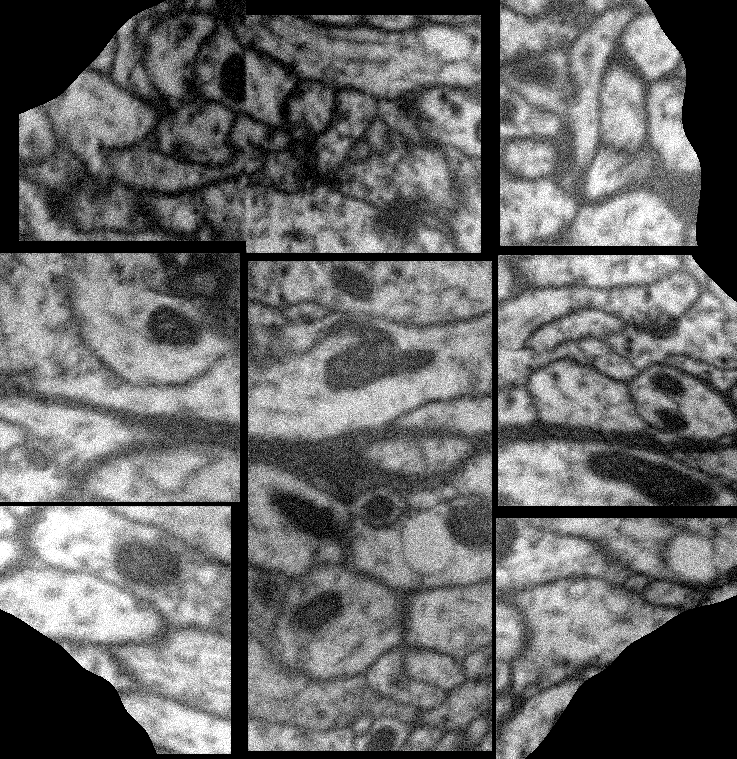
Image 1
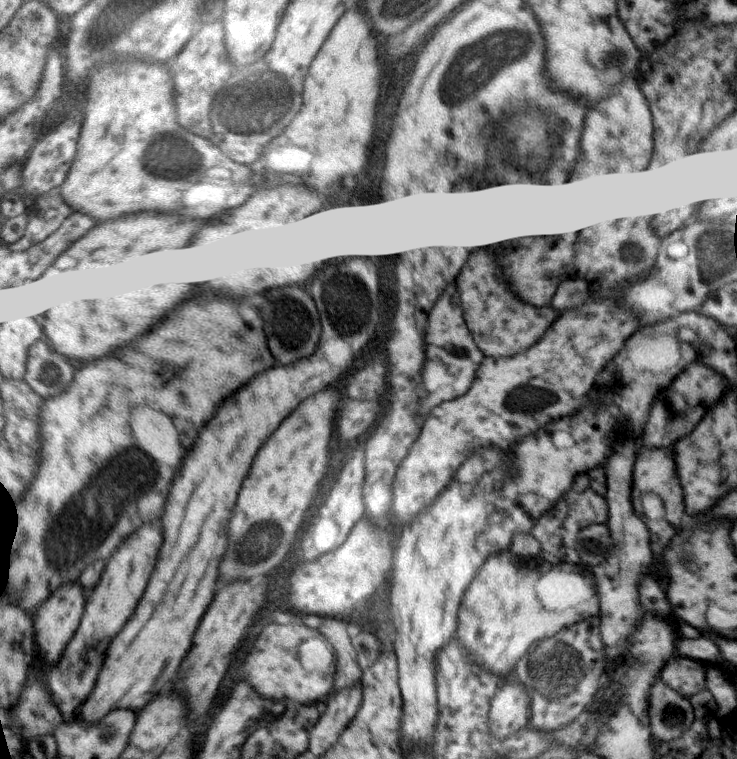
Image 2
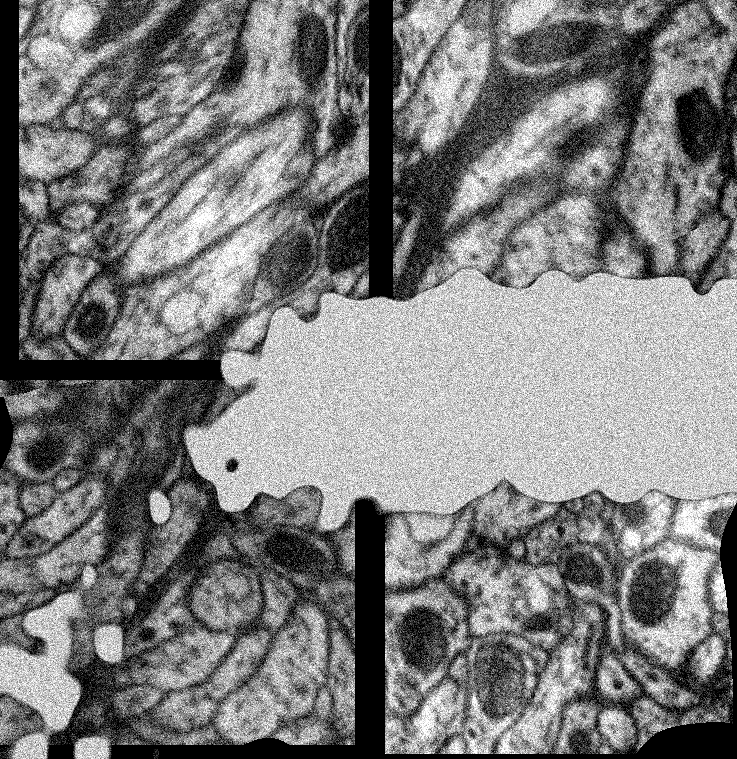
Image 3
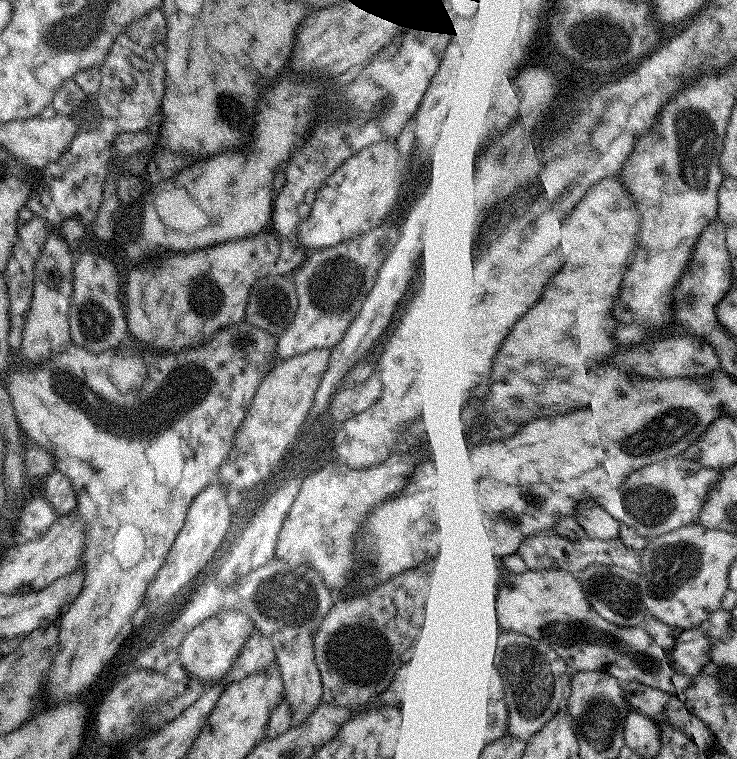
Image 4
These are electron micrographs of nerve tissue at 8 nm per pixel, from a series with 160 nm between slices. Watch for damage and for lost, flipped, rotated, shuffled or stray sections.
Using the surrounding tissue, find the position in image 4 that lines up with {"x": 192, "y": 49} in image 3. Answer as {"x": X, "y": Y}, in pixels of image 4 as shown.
{"x": 127, "y": 83}

